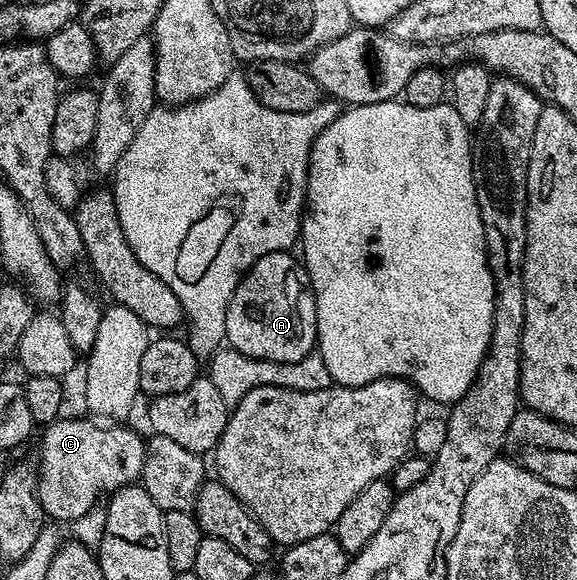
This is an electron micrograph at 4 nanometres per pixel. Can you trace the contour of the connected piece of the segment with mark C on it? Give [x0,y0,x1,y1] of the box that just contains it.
[35,418,147,522]

